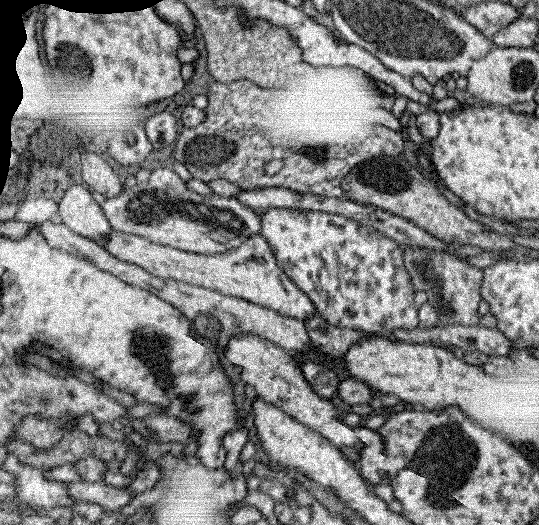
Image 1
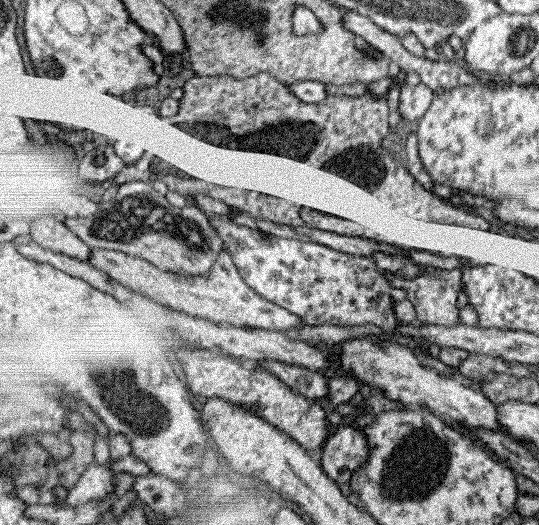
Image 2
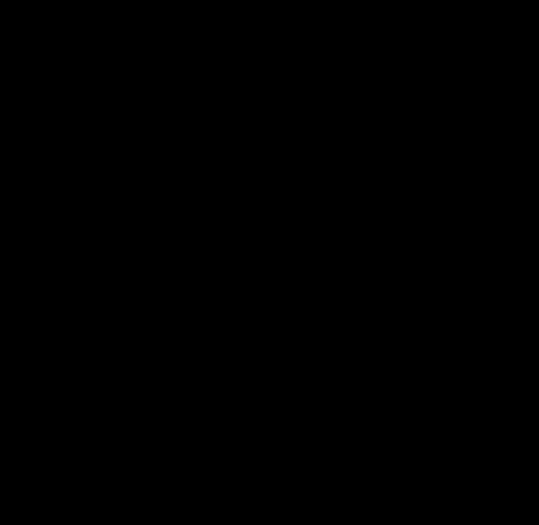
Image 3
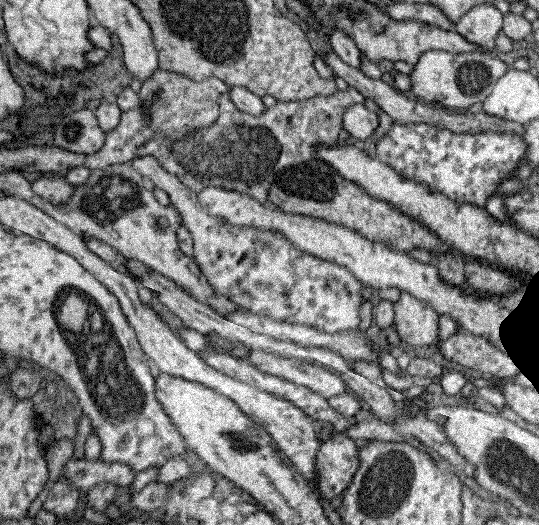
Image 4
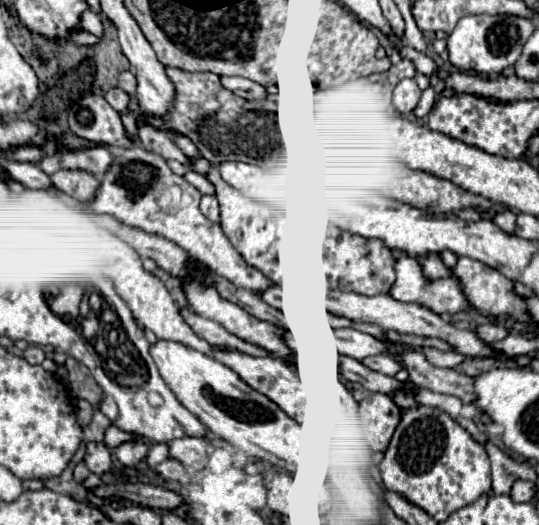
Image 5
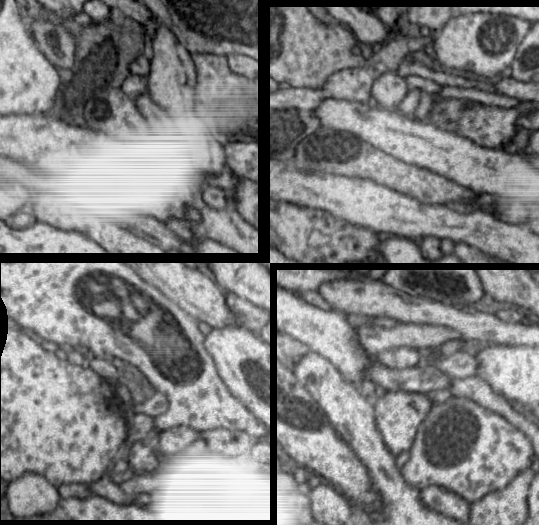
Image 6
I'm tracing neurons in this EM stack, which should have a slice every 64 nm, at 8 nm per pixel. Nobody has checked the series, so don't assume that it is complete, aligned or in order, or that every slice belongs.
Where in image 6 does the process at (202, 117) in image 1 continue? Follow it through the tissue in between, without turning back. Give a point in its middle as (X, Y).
(141, 67)

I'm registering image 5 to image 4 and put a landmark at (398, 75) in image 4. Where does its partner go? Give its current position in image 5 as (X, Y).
(440, 45)

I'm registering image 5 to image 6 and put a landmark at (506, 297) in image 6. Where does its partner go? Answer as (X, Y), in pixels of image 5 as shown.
(500, 315)

